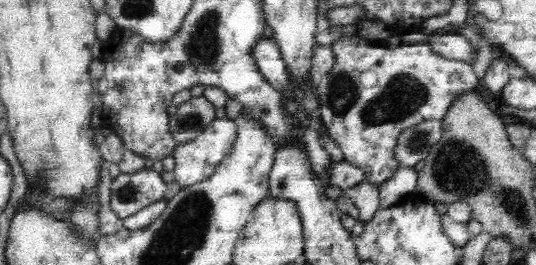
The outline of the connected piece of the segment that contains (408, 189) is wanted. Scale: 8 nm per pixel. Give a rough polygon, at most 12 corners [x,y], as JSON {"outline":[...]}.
{"outline":[[400,167],[379,187],[380,209],[416,192],[417,172]]}

